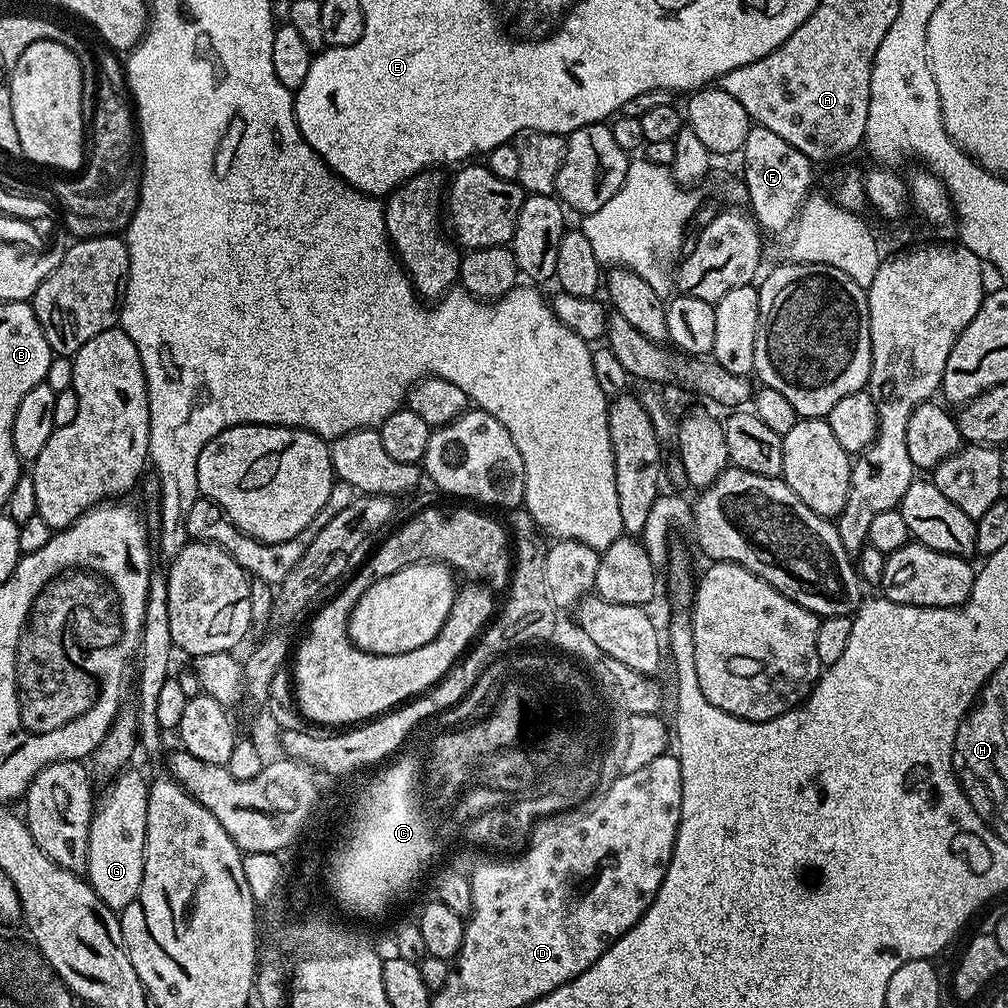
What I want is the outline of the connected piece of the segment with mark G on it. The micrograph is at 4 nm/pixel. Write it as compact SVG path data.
M125 770L111 781L104 801L99 801L92 814L92 825L89 827L89 854L86 869L86 879L92 885L92 892L106 902L113 910L123 910L134 902L140 893L144 877L144 851L146 850L146 806L148 805L149 781L144 780L140 772Z

